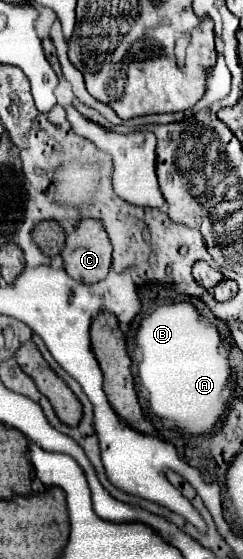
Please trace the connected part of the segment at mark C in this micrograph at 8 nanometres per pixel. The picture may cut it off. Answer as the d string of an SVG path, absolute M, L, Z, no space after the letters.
M82 220L80 226L68 236L66 240L66 248L62 250L62 258L64 258L64 270L76 280L76 282L84 282L84 284L94 284L106 278L106 274L110 272L112 266L112 246L108 244L108 236L102 230L102 224L98 220Z

